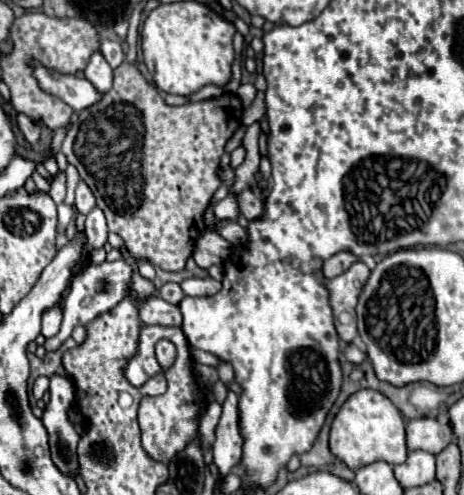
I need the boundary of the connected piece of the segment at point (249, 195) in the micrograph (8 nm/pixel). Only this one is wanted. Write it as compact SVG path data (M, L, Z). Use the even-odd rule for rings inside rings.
M245 189L241 195L239 195L239 207L241 207L241 213L253 221L253 219L261 219L261 215L265 215L265 203L261 197L257 197L253 191Z

